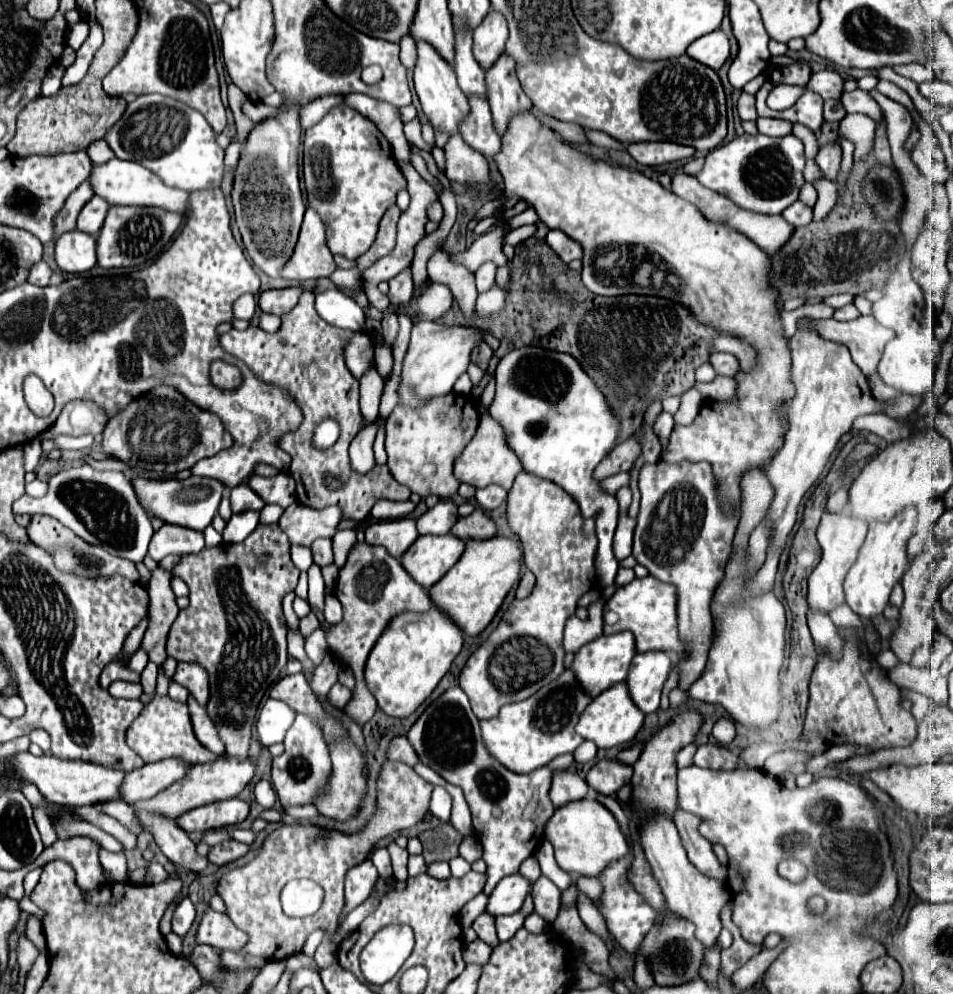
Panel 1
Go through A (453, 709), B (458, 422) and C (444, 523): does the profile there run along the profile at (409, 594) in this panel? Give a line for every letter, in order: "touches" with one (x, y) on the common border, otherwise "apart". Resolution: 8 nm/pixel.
A: apart
B: apart
C: apart

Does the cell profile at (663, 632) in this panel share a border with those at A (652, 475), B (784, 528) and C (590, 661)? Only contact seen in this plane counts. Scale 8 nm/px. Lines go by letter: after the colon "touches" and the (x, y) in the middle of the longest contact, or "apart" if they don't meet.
A: touches (675, 604)
B: apart
C: touches (632, 635)

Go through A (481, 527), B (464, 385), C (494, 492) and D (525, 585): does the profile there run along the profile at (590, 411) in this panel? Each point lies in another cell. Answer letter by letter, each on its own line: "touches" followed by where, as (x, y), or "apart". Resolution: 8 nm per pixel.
A: apart
B: apart
C: apart
D: apart

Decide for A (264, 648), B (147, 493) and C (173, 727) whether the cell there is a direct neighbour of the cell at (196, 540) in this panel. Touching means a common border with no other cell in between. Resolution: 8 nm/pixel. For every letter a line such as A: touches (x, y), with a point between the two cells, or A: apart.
A: touches (192, 553)
B: touches (184, 526)
C: apart

